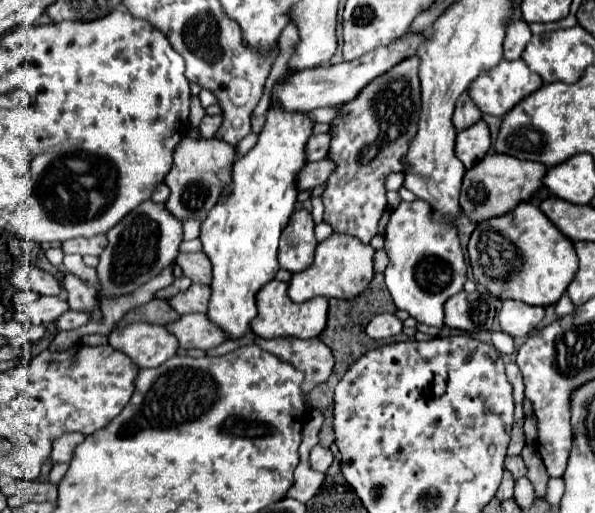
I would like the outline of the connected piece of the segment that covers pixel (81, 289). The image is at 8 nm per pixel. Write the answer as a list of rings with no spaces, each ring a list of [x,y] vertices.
[[[65,273],[63,287],[67,291],[67,303],[71,309],[89,311],[95,321],[101,319],[101,311],[95,303],[95,289],[89,287],[89,283],[85,283],[83,279],[77,279],[77,275],[73,273]]]

